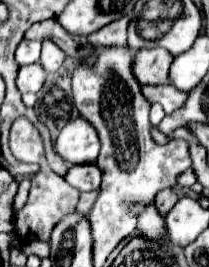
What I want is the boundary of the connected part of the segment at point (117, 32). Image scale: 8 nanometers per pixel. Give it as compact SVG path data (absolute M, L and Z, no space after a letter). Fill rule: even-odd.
M124 16L120 20L110 22L106 28L100 28L98 32L88 36L88 42L98 48L114 48L114 46L126 46L126 28L130 18Z

